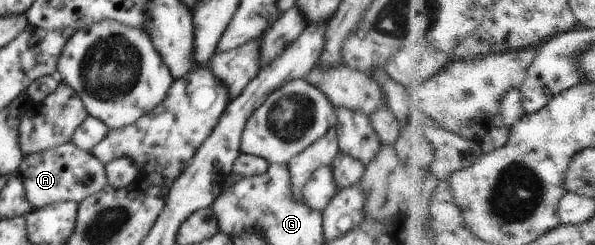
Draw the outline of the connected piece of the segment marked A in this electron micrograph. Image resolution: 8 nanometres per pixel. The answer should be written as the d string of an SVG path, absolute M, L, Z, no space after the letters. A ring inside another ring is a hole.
M72 140L57 148L24 157L17 172L23 182L27 202L31 204L31 211L61 201L80 203L84 198L102 191L108 184L106 163L92 152L77 148Z

